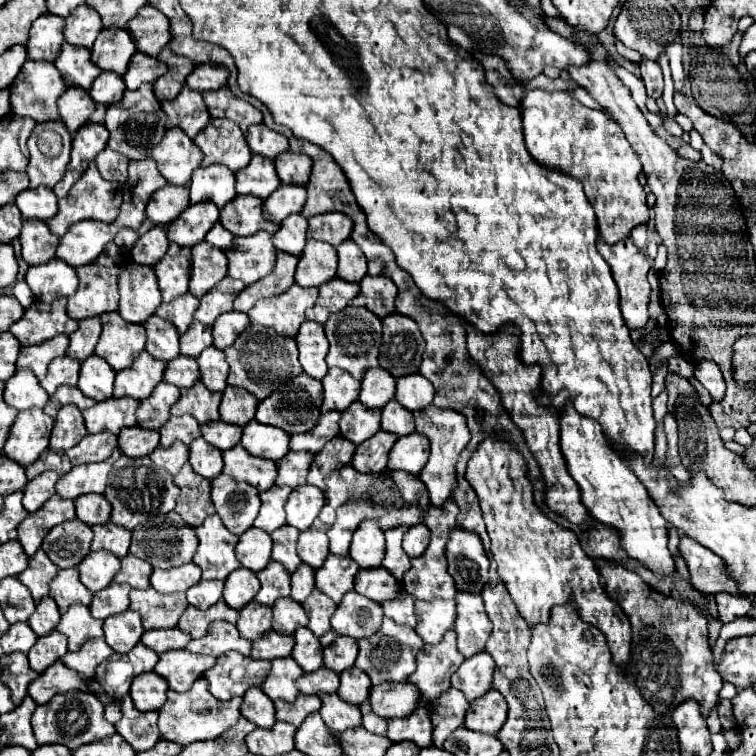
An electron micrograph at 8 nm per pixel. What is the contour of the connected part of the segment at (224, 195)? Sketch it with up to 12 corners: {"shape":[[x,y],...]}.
{"shape":[[225,166],[197,168],[191,204],[223,208],[235,198],[235,174]]}

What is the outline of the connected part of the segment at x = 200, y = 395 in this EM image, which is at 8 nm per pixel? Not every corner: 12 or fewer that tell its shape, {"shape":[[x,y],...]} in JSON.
{"shape":[[203,382],[181,388],[171,414],[199,424],[219,420],[219,392]]}

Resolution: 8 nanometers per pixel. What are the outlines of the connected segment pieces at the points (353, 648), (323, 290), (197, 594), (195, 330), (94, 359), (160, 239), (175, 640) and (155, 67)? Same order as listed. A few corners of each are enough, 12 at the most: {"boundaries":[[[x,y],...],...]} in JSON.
{"boundaries":[[[337,636],[323,664],[341,674],[357,658],[357,642]],[[333,278],[319,288],[305,318],[323,324],[359,294],[357,284]],[[201,580],[187,590],[191,606],[207,610],[221,600],[223,582]],[[193,320],[181,350],[203,352],[213,344],[211,326]],[[99,356],[81,362],[79,390],[93,400],[113,394],[115,370]],[[153,226],[131,250],[137,264],[153,266],[167,254],[165,226]],[[179,628],[149,630],[141,642],[157,654],[185,648],[191,636]],[[135,52],[123,76],[127,90],[153,84],[167,66]]]}

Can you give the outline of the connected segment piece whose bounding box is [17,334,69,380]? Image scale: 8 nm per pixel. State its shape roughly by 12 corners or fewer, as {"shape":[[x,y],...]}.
{"shape":[[59,334],[43,344],[23,346],[17,368],[43,380],[53,358],[65,356],[69,338]]}

